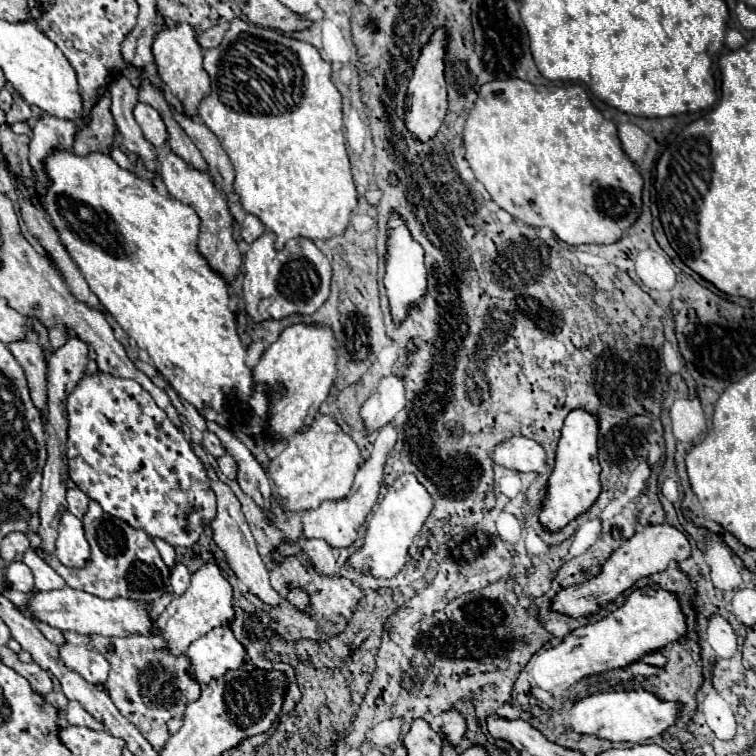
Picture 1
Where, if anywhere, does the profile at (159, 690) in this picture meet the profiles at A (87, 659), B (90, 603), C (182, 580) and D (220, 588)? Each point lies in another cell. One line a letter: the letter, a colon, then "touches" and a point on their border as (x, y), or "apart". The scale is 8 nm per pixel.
A: touches (103, 657)
B: touches (122, 636)
C: apart
D: touches (167, 646)

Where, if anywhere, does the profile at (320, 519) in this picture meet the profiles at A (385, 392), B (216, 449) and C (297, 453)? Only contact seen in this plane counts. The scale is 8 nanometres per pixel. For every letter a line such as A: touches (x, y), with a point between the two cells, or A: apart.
A: touches (385, 424)
B: apart
C: touches (336, 498)

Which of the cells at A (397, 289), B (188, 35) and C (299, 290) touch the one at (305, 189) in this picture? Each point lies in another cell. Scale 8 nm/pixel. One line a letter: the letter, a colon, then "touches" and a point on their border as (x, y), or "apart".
A: apart
B: touches (210, 83)
C: touches (286, 241)

